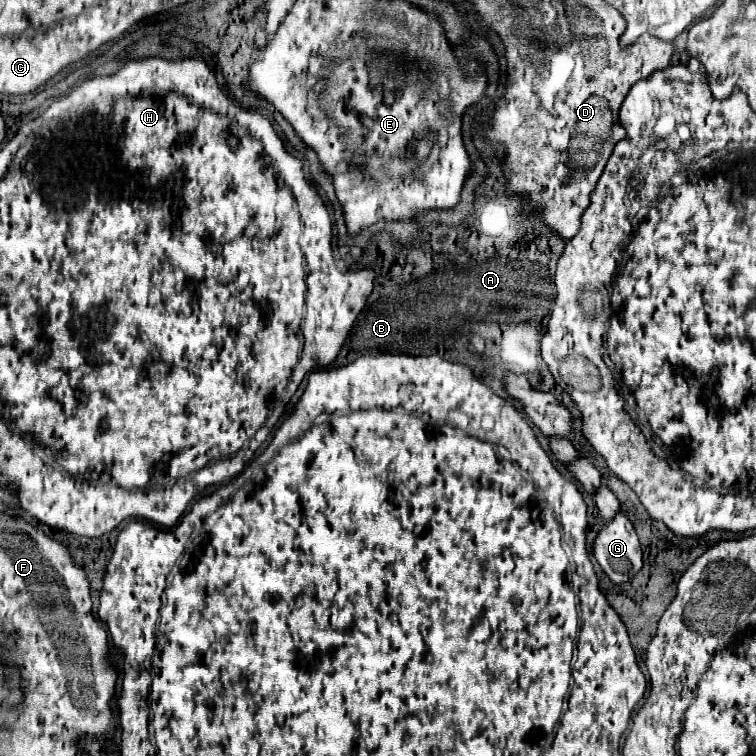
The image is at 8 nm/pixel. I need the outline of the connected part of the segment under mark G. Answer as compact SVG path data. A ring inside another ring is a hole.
M622 511L598 531L592 549L612 583L630 581L642 569L642 549L636 531Z

